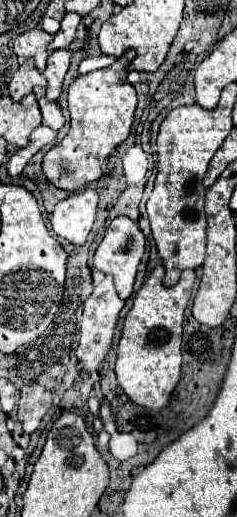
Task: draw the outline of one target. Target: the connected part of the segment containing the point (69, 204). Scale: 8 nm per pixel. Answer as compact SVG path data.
M91 188L61 200L49 216L53 232L71 244L85 244L95 222L97 202L97 192Z

